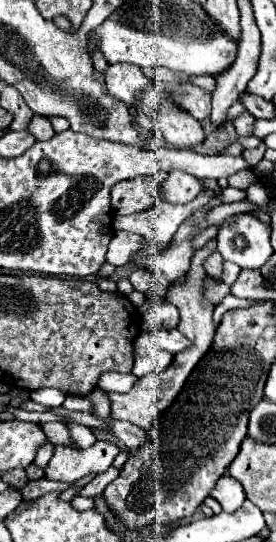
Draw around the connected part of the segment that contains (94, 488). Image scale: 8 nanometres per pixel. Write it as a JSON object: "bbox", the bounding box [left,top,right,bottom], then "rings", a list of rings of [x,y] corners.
{"bbox":[78,466,118,498],"rings":[[[110,466],[108,472],[98,474],[98,476],[92,478],[84,488],[80,488],[80,490],[78,490],[78,496],[90,496],[90,498],[94,498],[94,496],[102,494],[104,488],[106,488],[114,478],[118,478],[118,470],[116,470],[114,466]]]}

